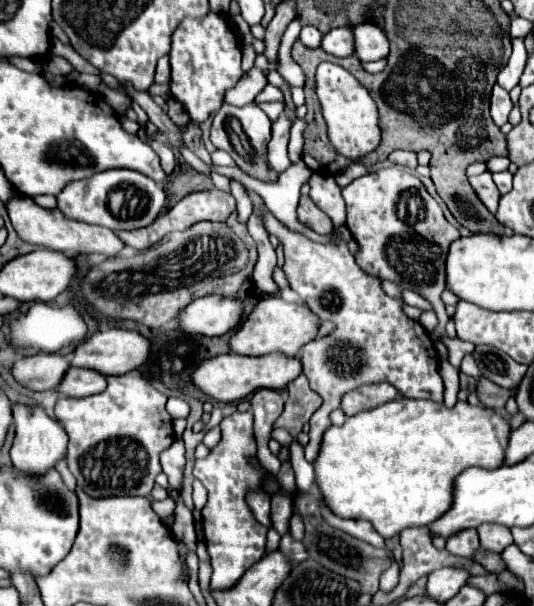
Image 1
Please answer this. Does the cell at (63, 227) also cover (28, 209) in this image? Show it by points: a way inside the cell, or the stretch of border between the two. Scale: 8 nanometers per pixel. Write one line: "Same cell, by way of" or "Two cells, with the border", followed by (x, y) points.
Same cell, by way of (46, 223)

